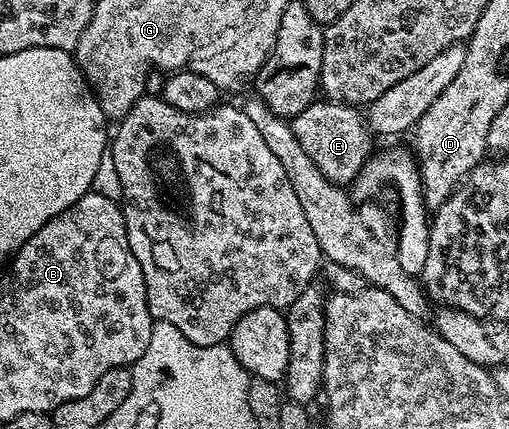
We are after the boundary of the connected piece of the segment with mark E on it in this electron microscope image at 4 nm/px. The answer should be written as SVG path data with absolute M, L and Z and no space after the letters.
M314 101L303 109L303 113L293 116L291 126L303 153L311 157L327 181L342 185L352 184L363 169L366 159L374 154L374 136L371 134L362 112L345 103Z

